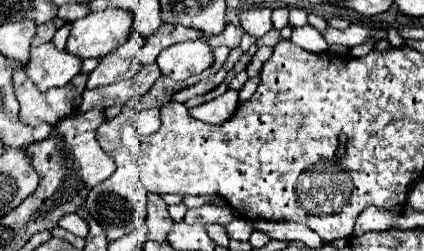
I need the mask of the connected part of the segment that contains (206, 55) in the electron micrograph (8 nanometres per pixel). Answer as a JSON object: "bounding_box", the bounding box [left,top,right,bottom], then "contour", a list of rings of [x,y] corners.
{"bounding_box":[157,38,213,82],"contour":[[[205,38],[169,46],[157,56],[157,66],[161,74],[171,76],[177,82],[203,72],[211,64],[213,64],[213,54]]]}

